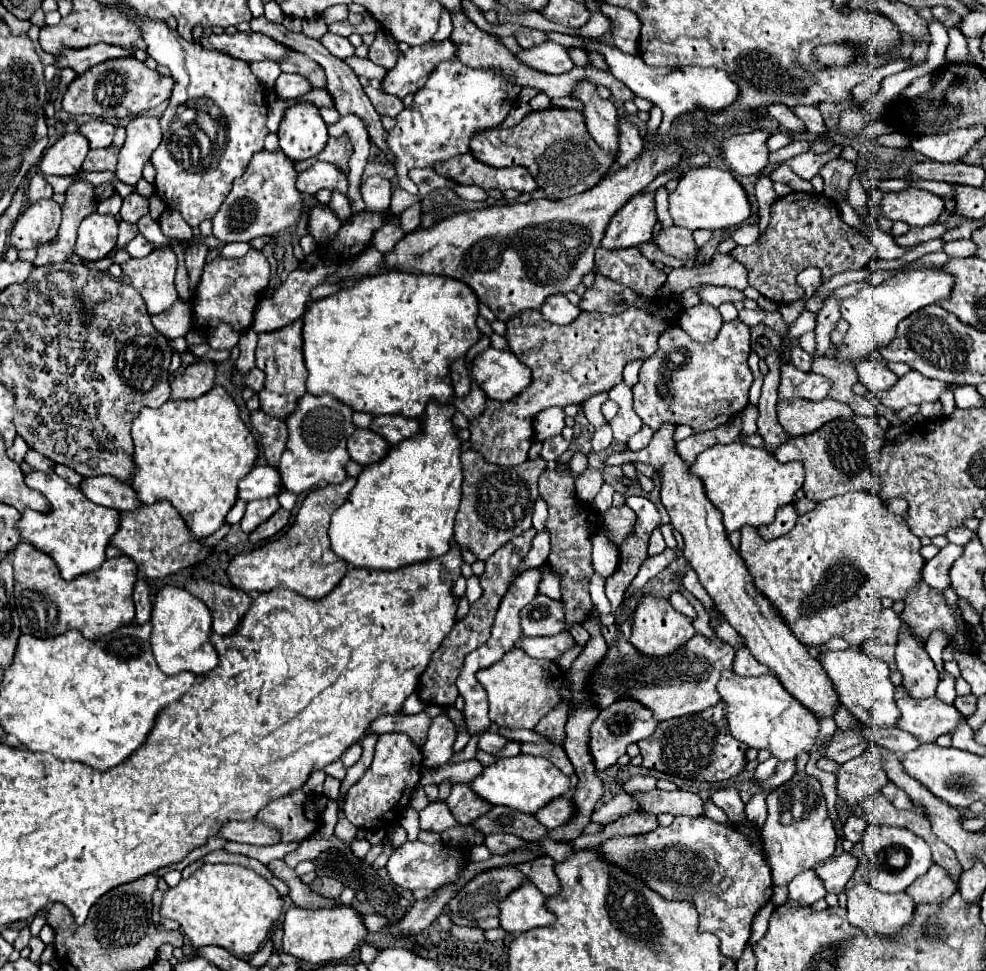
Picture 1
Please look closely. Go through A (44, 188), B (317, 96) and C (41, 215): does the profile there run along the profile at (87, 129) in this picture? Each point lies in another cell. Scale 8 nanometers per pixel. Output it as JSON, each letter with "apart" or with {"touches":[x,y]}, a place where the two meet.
{"A":"apart","B":"apart","C":"apart"}

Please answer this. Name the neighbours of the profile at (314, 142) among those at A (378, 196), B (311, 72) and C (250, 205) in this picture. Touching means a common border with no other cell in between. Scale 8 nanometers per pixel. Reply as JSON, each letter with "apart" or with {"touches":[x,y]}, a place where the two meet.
{"A":"apart","B":"apart","C":{"touches":[286,155]}}

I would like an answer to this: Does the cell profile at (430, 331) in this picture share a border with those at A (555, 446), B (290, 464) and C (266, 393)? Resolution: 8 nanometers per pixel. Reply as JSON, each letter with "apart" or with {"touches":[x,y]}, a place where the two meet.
{"A":"apart","B":{"touches":[333,399]},"C":{"touches":[302,356]}}

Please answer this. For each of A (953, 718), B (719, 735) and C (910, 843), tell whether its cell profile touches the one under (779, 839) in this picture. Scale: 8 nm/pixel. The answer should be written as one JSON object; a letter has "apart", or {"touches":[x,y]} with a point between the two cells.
{"A":"apart","B":"apart","C":"apart"}

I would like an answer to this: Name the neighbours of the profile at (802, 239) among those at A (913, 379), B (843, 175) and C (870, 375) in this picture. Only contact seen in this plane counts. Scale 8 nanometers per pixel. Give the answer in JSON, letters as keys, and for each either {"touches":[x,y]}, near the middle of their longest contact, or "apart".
{"A":"apart","B":{"touches":[827,198]},"C":"apart"}

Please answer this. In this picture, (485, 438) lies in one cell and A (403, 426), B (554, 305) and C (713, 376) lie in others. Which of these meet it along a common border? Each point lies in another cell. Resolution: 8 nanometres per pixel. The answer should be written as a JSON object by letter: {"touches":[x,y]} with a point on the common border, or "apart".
{"A":"apart","B":{"touches":[555,322]},"C":{"touches":[659,339]}}

